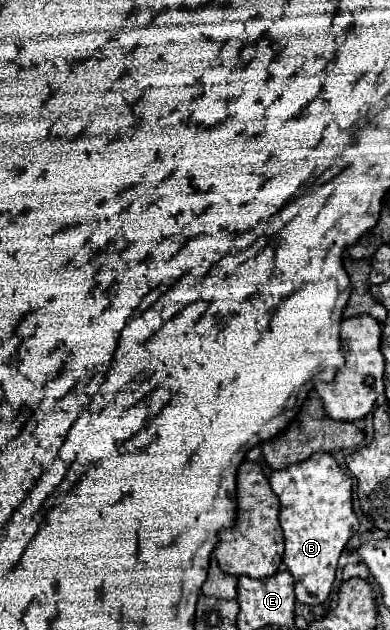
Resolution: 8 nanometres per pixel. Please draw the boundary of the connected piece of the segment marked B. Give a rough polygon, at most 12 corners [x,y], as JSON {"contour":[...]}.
{"contour":[[328,452],[272,472],[296,600],[330,594],[358,530]]}

